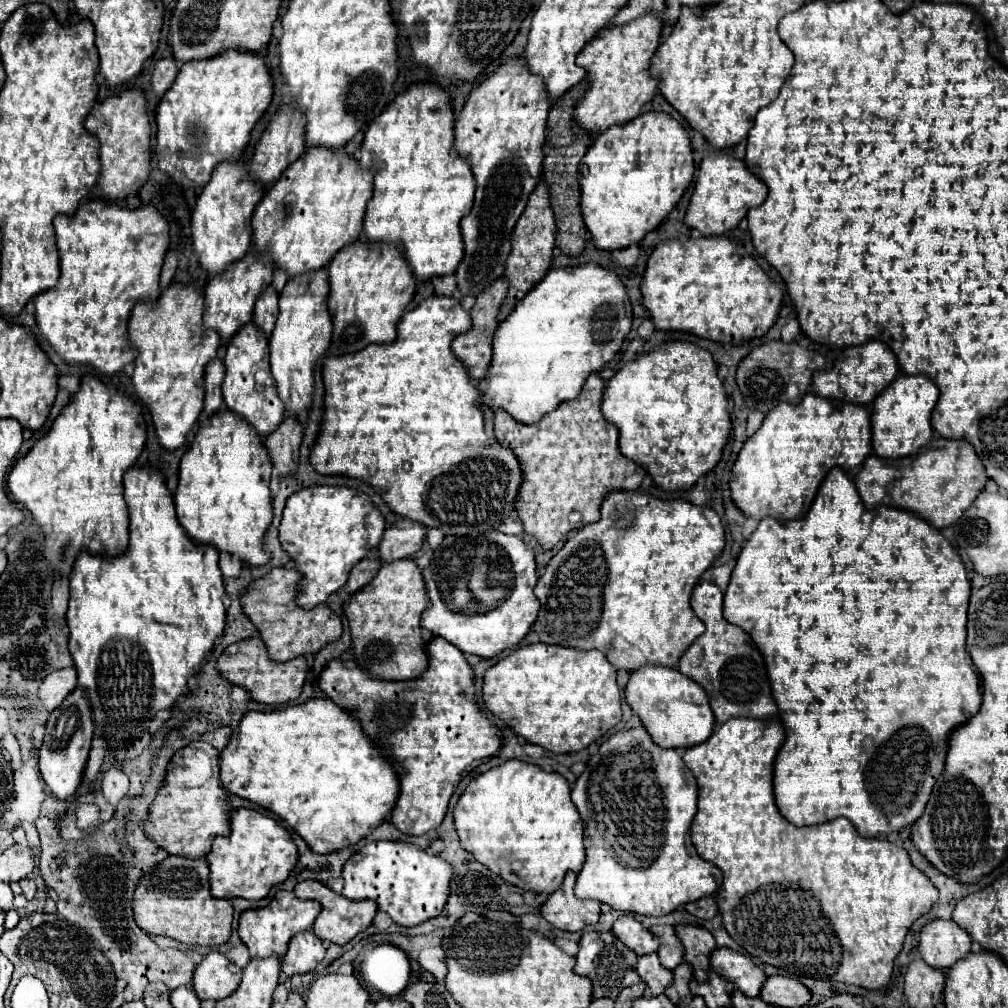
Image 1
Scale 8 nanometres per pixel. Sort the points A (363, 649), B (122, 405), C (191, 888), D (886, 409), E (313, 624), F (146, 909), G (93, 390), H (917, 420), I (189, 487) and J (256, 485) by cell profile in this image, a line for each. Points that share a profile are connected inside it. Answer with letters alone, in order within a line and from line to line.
A
B G
C F
D H
E
I J

